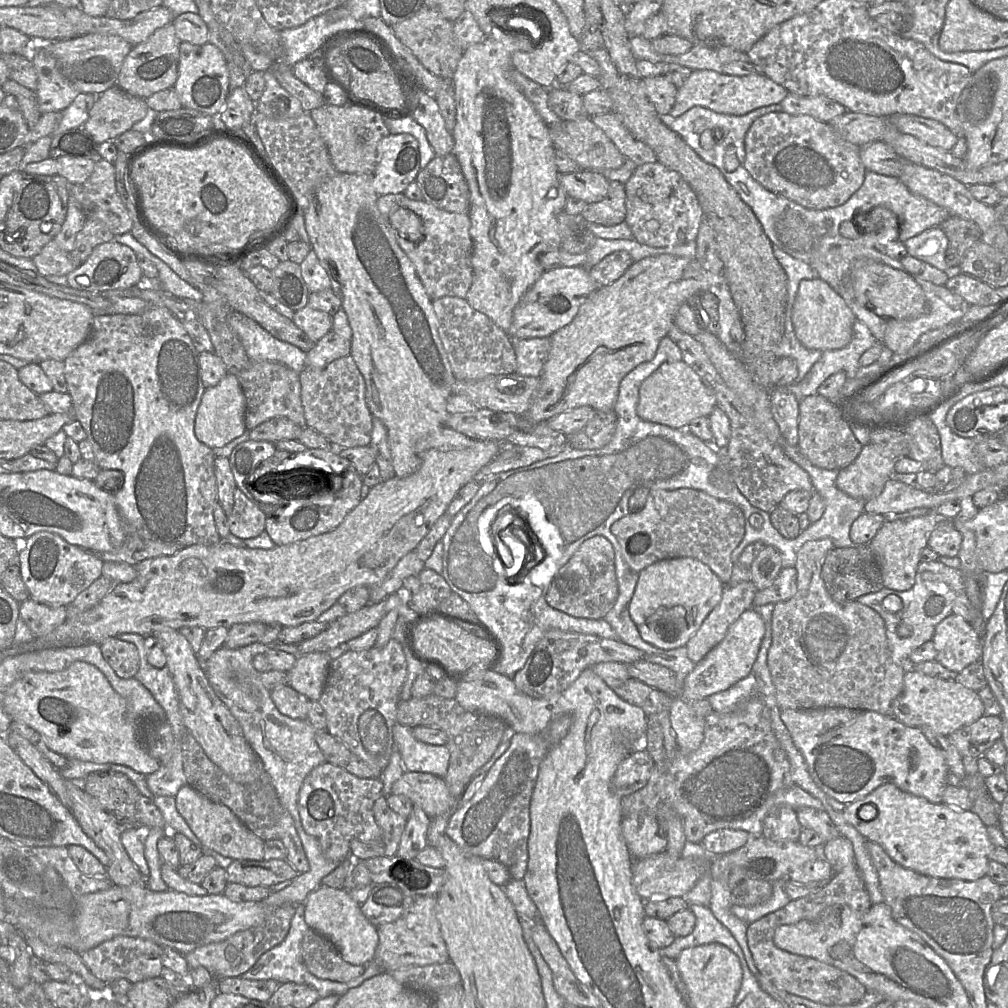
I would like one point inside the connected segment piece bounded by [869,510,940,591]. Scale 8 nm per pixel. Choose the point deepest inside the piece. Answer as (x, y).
(897, 547)

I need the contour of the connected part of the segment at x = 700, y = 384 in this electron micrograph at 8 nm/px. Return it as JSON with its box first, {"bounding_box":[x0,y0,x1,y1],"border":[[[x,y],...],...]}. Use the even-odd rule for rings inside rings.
{"bounding_box":[638,360,717,429],"border":[[[683,360],[663,363],[640,385],[638,416],[648,422],[663,424],[673,429],[686,429],[698,417],[708,417],[717,406],[713,391]]]}

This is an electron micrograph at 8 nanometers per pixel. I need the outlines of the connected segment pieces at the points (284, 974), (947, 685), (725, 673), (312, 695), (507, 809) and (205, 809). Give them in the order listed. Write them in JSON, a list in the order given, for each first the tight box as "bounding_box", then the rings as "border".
[{"bounding_box":[241,905,383,998],"border":[[[297,905],[295,907],[295,913],[291,919],[290,929],[285,939],[275,947],[271,948],[260,956],[257,962],[247,972],[241,975],[242,978],[248,980],[275,980],[281,983],[292,982],[296,984],[304,984],[313,987],[317,990],[320,998],[328,996],[342,996],[348,990],[358,987],[367,979],[383,972],[383,970],[376,962],[370,962],[365,966],[365,971],[359,977],[354,978],[348,982],[337,982],[327,979],[320,979],[309,972],[303,958],[301,943],[302,939],[309,929],[309,926],[305,922],[304,918],[304,905]]]},{"bounding_box":[892,668,984,736],"border":[[[907,668],[901,693],[892,704],[892,716],[906,726],[927,726],[936,733],[949,736],[957,729],[977,721],[984,715],[984,705],[978,693],[955,679],[944,680]]]},{"bounding_box":[680,608,765,701],"border":[[[752,608],[744,611],[729,627],[724,639],[687,675],[680,698],[686,701],[707,699],[712,694],[729,689],[746,677],[756,660],[764,634],[765,624],[762,617]]]},{"bounding_box":[287,652,331,701],"border":[[[326,652],[300,654],[293,668],[287,672],[288,685],[305,695],[310,701],[318,701],[326,684],[331,661]]]},{"bounding_box":[446,714,572,880],"border":[[[564,714],[553,719],[540,734],[515,733],[510,740],[509,747],[487,772],[474,796],[452,811],[446,828],[446,835],[467,853],[495,860],[505,865],[512,880],[523,879],[528,864],[528,837],[531,827],[530,803],[540,764],[548,751],[567,735],[571,724],[572,717]]]},{"bounding_box":[175,784,265,860],"border":[[[189,784],[179,789],[175,799],[179,814],[202,846],[232,860],[263,860],[265,841],[250,831],[227,806],[212,802]]]}]

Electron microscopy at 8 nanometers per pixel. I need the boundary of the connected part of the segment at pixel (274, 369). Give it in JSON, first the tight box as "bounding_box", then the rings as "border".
{"bounding_box":[236,361,307,430],"border":[[[263,361],[250,362],[236,377],[246,398],[246,430],[253,430],[275,417],[286,417],[302,428],[307,426],[301,401],[299,373],[280,363]]]}

